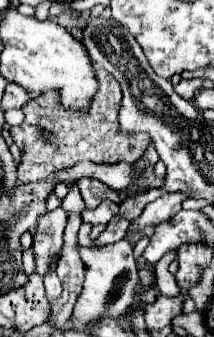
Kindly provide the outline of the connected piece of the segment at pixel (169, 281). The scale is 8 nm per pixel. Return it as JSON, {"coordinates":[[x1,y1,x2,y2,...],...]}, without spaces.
{"coordinates":[[171,250,171,252,167,252,167,254,155,264,157,288,159,288,159,292,165,294,165,296,179,296,179,292,181,292,179,286,177,286,177,282,175,282,175,276,167,270,167,264,171,264,175,258,177,258,177,256,175,256,175,252]]}

